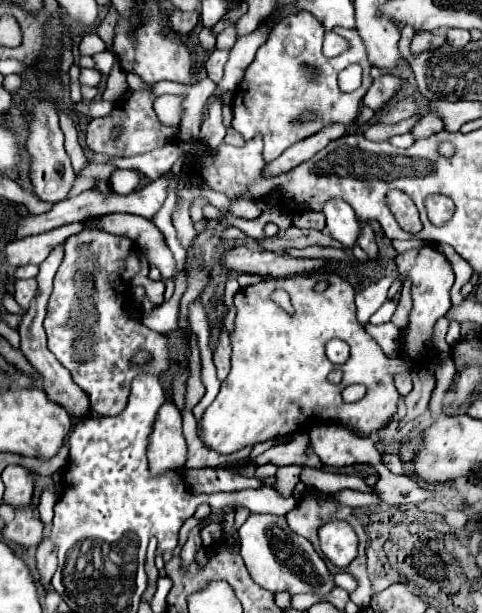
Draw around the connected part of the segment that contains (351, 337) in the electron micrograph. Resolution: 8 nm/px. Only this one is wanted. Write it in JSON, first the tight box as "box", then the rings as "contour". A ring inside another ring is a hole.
{"box":[200,273,406,455],"contour":[[[312,273],[306,277],[288,277],[288,279],[264,279],[256,285],[250,285],[246,289],[240,289],[234,297],[236,305],[236,329],[230,335],[232,341],[232,369],[230,375],[222,381],[220,393],[214,399],[214,403],[204,411],[200,419],[200,441],[222,455],[236,453],[244,449],[246,445],[256,445],[272,437],[284,437],[302,433],[304,427],[310,429],[324,421],[346,421],[354,425],[356,429],[362,429],[362,433],[378,433],[394,415],[394,409],[398,409],[400,393],[394,387],[392,377],[400,371],[406,371],[406,363],[396,357],[390,359],[382,353],[378,343],[364,331],[364,327],[356,321],[356,303],[354,303],[354,287],[344,281],[342,277],[334,273]],[[318,281],[330,281],[326,291],[316,291],[314,285]],[[276,289],[284,289],[290,295],[290,303],[294,307],[294,315],[286,313],[282,307],[278,307],[270,295]],[[330,339],[342,339],[350,345],[350,359],[344,365],[334,365],[328,361],[324,347]],[[332,369],[340,369],[344,373],[342,383],[334,385],[326,379],[326,375]],[[352,383],[366,385],[366,395],[358,403],[344,403],[340,391]]]}

